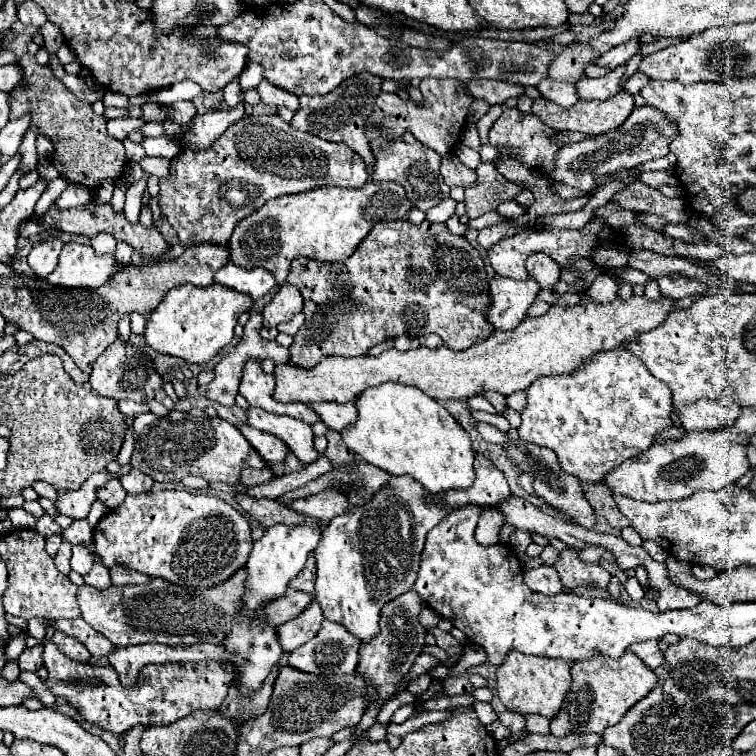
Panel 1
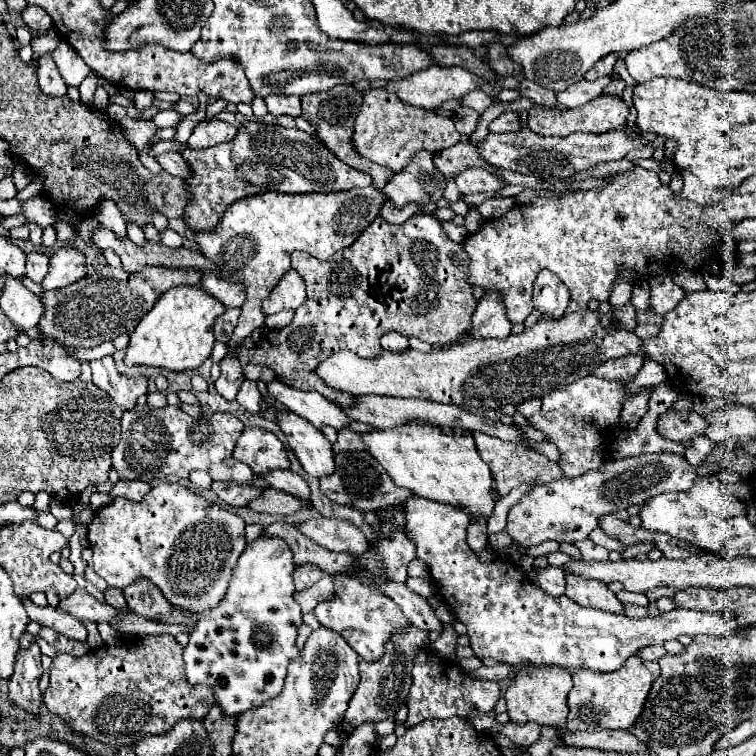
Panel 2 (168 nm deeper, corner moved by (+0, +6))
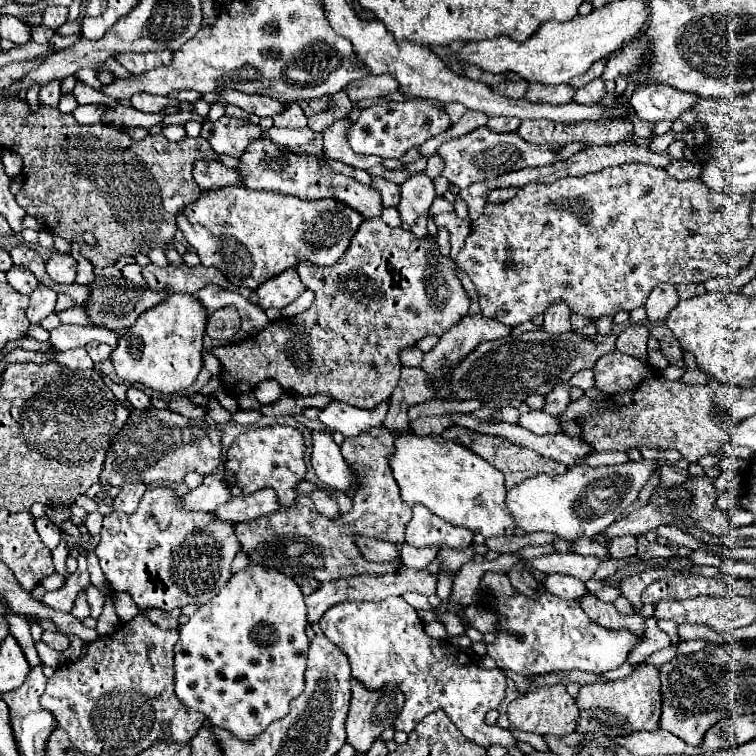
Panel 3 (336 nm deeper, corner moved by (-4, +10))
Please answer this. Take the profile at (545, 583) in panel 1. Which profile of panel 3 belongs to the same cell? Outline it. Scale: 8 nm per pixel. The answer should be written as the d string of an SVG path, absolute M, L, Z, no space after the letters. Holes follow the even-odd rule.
M548 575L546 577L546 583L544 587L554 593L556 597L562 597L562 599L580 599L586 591L586 585L582 581L576 581L574 577L568 577L568 575Z

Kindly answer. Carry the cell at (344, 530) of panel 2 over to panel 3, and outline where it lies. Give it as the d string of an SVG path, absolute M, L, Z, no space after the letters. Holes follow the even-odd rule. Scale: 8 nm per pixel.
M356 537L356 547L368 561L398 561L398 549L394 543L370 539L370 537Z

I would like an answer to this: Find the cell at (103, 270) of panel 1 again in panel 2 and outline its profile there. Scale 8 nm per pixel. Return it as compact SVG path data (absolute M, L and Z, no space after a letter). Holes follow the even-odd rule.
M60 247L50 257L50 271L48 271L48 277L44 277L42 285L48 291L60 289L80 281L84 275L86 275L84 255L72 247Z

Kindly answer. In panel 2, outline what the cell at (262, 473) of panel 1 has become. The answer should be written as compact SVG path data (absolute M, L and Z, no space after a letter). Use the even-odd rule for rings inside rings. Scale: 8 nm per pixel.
M278 469L276 473L268 473L268 477L264 477L264 479L274 489L280 489L284 493L290 493L292 497L298 497L302 501L310 501L310 487L308 487L308 483L300 475L288 471L288 469L286 471Z

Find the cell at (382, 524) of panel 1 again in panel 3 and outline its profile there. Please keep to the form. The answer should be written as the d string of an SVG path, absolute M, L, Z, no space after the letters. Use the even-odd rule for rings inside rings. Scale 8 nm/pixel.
M404 599L352 605L340 603L322 615L318 625L332 643L344 649L352 665L352 675L368 689L380 689L394 681L400 685L410 711L402 711L396 717L396 731L410 733L424 719L424 715L442 709L466 739L482 747L490 747L494 743L504 747L516 745L516 739L508 731L484 723L484 715L490 709L498 709L504 699L506 677L472 677L478 665L448 641L428 637L416 609Z

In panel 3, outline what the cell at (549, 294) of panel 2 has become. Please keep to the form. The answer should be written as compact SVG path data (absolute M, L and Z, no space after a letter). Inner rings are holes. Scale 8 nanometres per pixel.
M556 301L556 305L550 305L544 313L544 329L548 333L568 333L572 329L568 305L564 305L562 301Z

